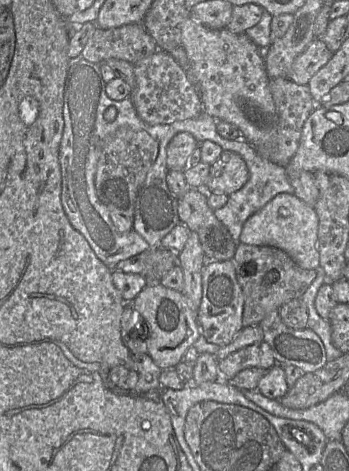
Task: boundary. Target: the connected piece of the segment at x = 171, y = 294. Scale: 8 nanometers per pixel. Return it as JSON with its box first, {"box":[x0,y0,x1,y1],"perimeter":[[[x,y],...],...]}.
{"box":[130,283,201,370],"perimeter":[[[149,283],[130,305],[140,314],[147,327],[148,355],[162,370],[174,368],[182,361],[185,352],[201,337],[196,312],[190,307],[182,291],[164,287],[161,283]]]}

